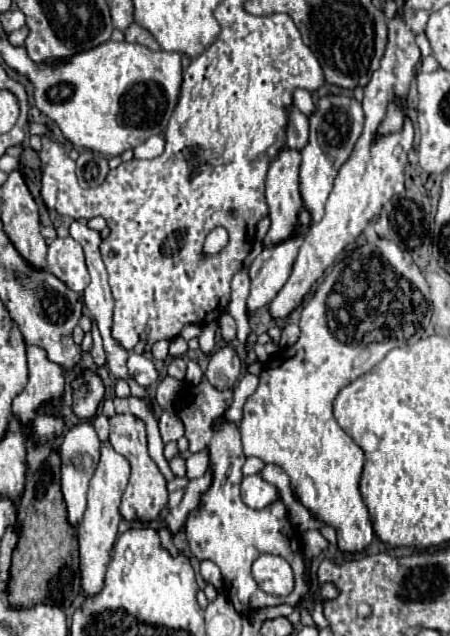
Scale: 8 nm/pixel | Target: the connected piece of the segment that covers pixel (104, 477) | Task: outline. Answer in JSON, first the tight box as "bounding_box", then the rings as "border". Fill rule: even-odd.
{"bounding_box":[78,442,130,598],"border":[[[110,442],[102,444],[102,458],[98,462],[98,468],[90,480],[88,490],[88,508],[84,514],[82,524],[78,526],[78,554],[80,554],[80,578],[82,578],[82,592],[86,598],[92,594],[98,594],[104,588],[104,574],[106,566],[110,562],[110,552],[114,548],[114,540],[118,536],[118,524],[120,524],[120,498],[130,478],[130,464],[124,456],[116,454]]]}

